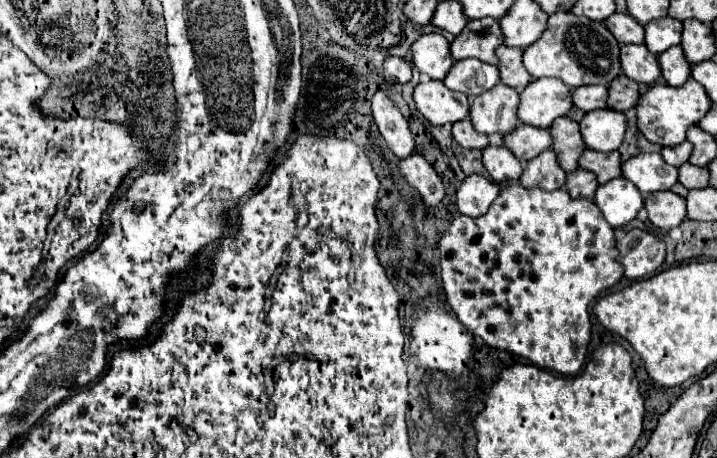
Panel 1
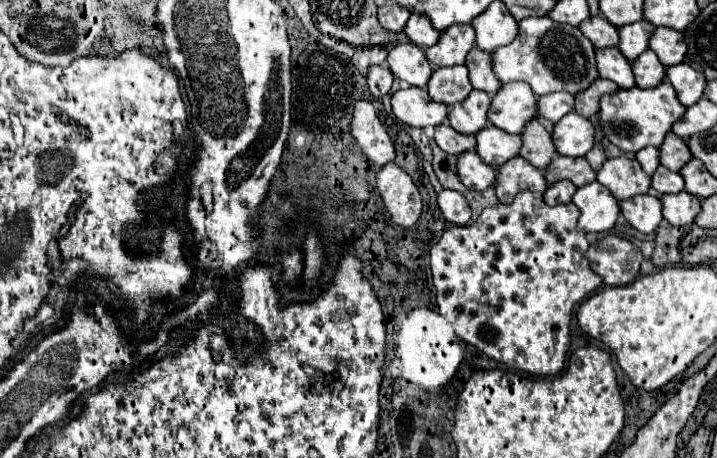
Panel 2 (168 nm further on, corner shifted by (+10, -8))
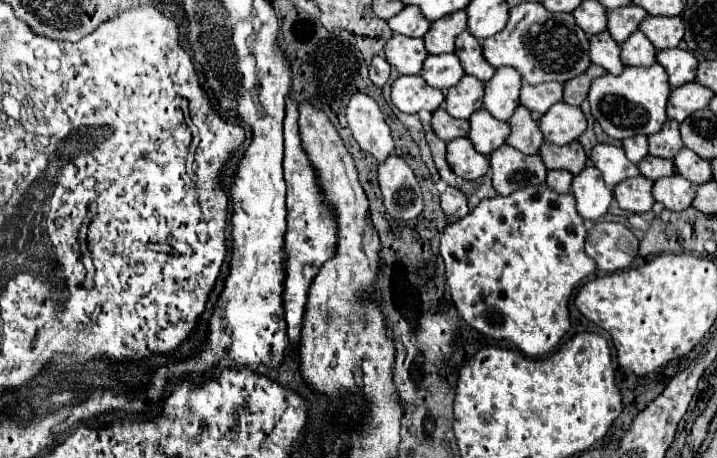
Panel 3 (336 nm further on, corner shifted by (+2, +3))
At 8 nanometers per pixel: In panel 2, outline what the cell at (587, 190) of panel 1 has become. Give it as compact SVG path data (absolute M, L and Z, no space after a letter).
M560 180L548 186L548 190L544 192L544 200L548 206L556 206L556 204L566 204L572 202L572 196L578 188L574 184L570 184L570 180Z

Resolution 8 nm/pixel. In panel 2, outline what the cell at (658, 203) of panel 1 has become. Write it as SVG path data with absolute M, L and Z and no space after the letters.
M652 194L634 196L630 200L620 202L622 216L630 226L634 226L642 234L652 234L658 230L662 222L662 202Z

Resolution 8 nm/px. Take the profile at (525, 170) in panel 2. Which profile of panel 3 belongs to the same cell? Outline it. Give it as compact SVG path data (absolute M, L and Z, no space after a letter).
M508 145L490 153L490 173L498 195L510 195L526 185L542 185L546 179L546 167L538 155L522 155Z

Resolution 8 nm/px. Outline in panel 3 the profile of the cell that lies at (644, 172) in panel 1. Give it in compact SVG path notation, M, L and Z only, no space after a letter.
M596 143L590 151L592 165L602 173L604 183L612 189L626 177L638 177L638 167L626 159L624 149L608 143Z

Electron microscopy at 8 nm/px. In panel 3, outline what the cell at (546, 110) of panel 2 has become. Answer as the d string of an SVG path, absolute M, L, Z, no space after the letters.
M556 81L542 85L522 85L520 103L530 111L546 113L558 101L562 101L562 85Z

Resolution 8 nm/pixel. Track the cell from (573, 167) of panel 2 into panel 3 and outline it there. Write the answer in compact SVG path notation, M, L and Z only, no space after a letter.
M572 141L570 145L564 145L564 147L544 143L540 147L538 155L542 157L546 169L566 169L572 175L578 175L588 161L588 157L578 141Z

